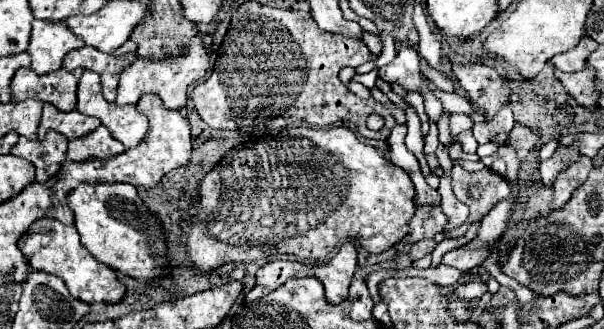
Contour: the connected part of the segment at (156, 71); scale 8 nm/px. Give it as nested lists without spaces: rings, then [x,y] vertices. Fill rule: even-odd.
[[[195,37],[193,45],[189,45],[189,49],[177,59],[165,59],[159,63],[137,59],[129,69],[125,69],[125,73],[121,73],[115,105],[135,105],[141,99],[141,95],[153,93],[163,101],[163,105],[167,109],[173,109],[173,111],[183,109],[185,101],[187,101],[187,89],[193,83],[203,81],[207,71],[209,71],[209,53],[203,45],[203,39]]]

